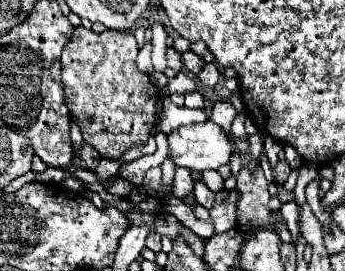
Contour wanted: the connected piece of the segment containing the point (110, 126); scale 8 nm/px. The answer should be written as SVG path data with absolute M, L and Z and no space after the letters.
M83 25L75 27L73 37L61 53L65 103L71 119L79 125L87 145L97 149L103 159L119 159L133 145L149 139L155 123L159 91L135 65L139 47L131 31L93 33Z

